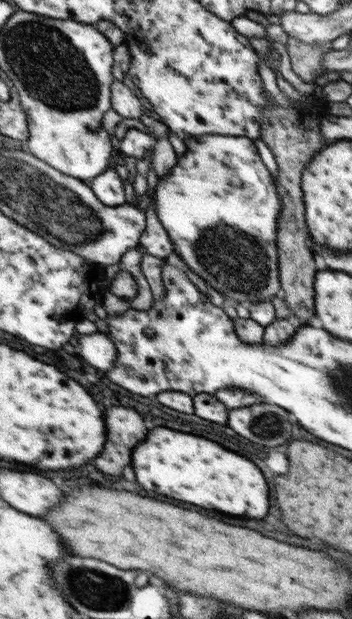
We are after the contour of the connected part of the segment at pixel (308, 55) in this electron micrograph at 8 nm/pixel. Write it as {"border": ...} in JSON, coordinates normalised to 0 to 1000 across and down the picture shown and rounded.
{"border":[[[818,60],[818,89],[830,115],[866,132],[889,132],[915,116],[915,89],[940,81],[940,68],[869,71],[838,60]]]}

